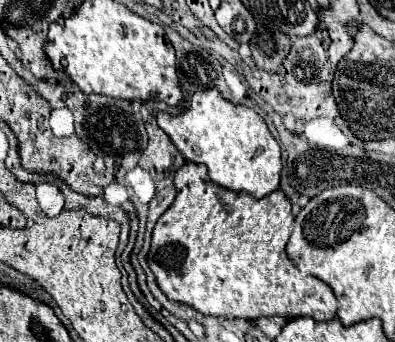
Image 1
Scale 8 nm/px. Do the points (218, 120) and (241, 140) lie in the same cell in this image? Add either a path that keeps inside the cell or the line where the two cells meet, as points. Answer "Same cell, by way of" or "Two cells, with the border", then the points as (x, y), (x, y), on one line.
Same cell, by way of (231, 130)

